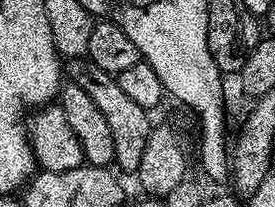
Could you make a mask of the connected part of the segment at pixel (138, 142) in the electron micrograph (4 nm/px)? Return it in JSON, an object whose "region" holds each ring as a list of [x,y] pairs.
{"region":[[[86,56],[70,59],[66,63],[65,74],[66,77],[67,74],[71,77],[68,78],[70,85],[82,88],[85,96],[89,96],[89,100],[93,100],[97,108],[101,108],[101,116],[105,116],[105,121],[109,124],[109,132],[113,136],[114,165],[135,172],[141,164],[141,156],[144,155],[145,144],[153,127],[152,115],[121,89],[116,75],[105,72],[105,68],[97,68],[97,64],[93,64]]]}

